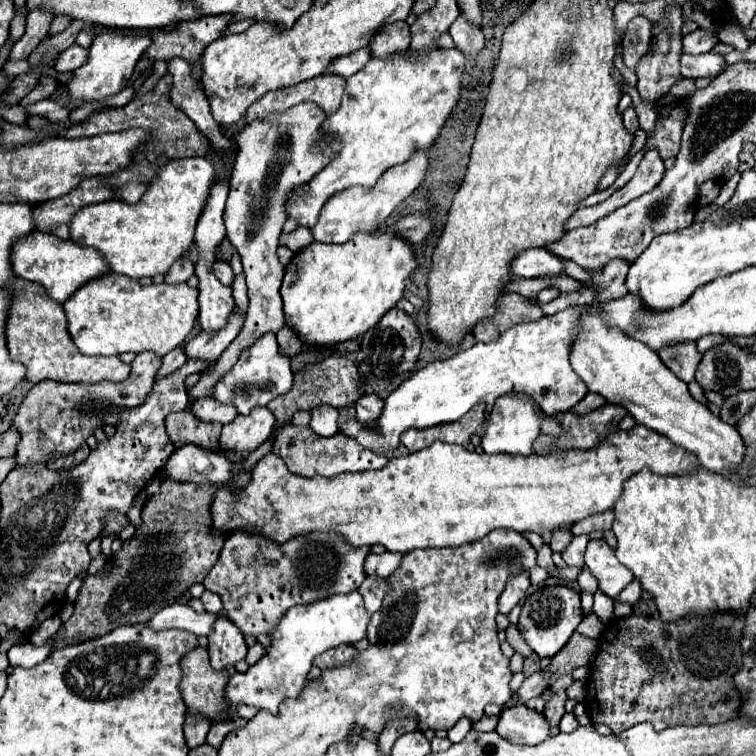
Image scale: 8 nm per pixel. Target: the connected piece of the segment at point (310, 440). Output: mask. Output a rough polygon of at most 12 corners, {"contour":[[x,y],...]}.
{"contour":[[288,424],[272,452],[292,474],[380,470],[384,454],[342,432]]}

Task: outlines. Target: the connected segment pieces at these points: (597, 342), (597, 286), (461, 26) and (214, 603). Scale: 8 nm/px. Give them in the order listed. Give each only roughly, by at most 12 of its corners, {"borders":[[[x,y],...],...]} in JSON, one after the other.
{"borders":[[[582,320],[570,364],[590,392],[740,476],[738,430],[654,350]],[[610,260],[590,274],[582,290],[596,292],[596,302],[622,298],[630,262]],[[456,18],[450,36],[466,56],[484,50],[484,34]],[[206,590],[202,594],[202,604],[206,612],[222,612],[220,596]]]}

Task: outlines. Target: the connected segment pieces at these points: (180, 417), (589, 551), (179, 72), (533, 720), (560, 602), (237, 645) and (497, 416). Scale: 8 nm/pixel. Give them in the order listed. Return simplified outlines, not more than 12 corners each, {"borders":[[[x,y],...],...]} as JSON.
{"borders":[[[190,408],[166,416],[176,448],[194,444],[230,462],[242,454],[220,448],[220,422],[204,422]],[[604,540],[588,542],[584,562],[598,588],[616,598],[634,580]],[[168,62],[170,100],[218,150],[234,150],[220,134],[192,64]],[[502,710],[496,732],[512,744],[540,744],[550,734],[542,712]],[[568,586],[532,592],[518,620],[528,646],[552,658],[582,622]],[[224,614],[208,634],[210,662],[222,670],[246,658],[244,636]],[[498,398],[484,424],[488,454],[532,454],[538,404]]]}

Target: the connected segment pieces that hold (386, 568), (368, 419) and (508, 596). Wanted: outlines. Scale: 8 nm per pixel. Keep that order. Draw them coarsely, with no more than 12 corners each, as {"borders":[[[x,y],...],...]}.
{"borders":[[[400,552],[368,554],[366,574],[388,578],[400,566]],[[376,394],[356,402],[358,422],[372,426],[382,414],[384,402]],[[526,570],[510,576],[500,602],[508,614],[524,598],[530,586]]]}

